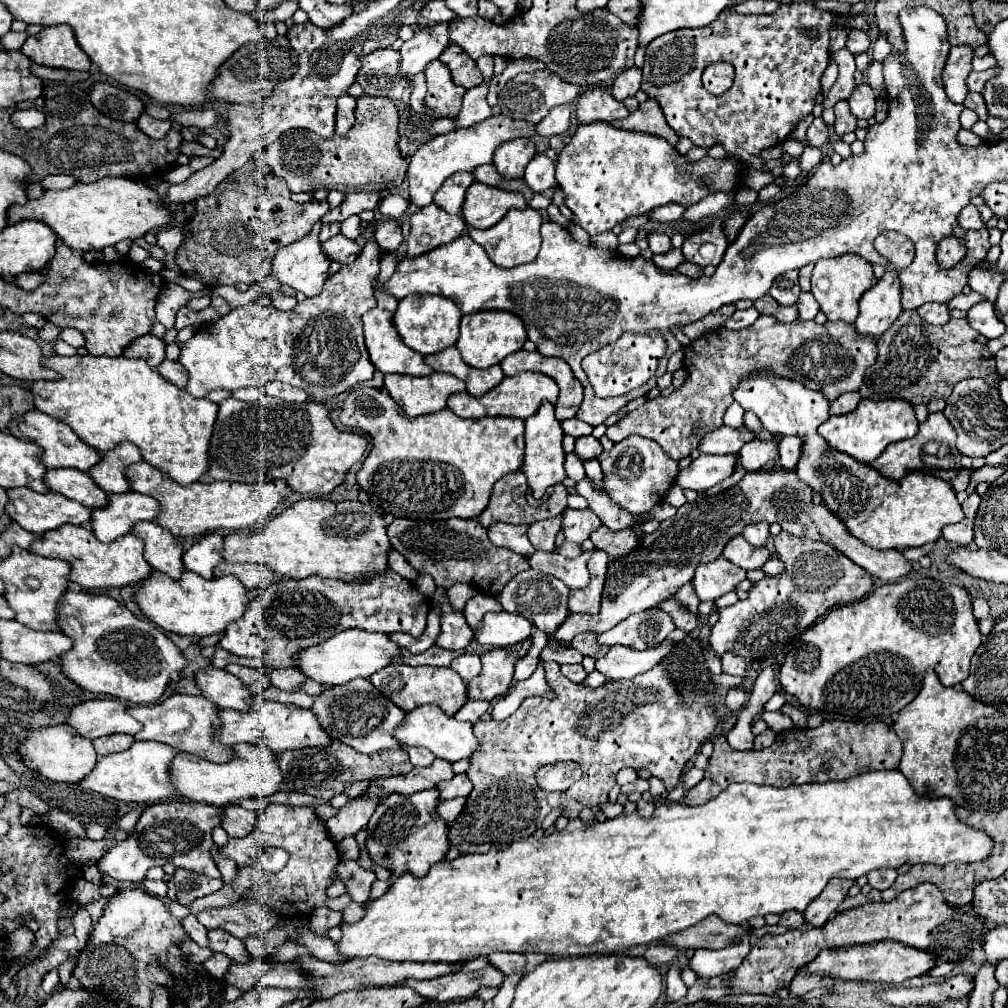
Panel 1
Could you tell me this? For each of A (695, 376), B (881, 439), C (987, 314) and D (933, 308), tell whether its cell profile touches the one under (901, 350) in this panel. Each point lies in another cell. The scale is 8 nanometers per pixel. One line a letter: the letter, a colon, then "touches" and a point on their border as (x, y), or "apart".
A: touches (870, 365)
B: touches (890, 398)
C: touches (976, 329)
D: touches (930, 323)

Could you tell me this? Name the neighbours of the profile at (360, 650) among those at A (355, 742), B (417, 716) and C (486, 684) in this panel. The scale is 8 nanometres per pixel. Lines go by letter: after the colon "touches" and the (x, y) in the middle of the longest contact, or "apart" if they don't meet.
A: touches (348, 681)
B: apart
C: apart

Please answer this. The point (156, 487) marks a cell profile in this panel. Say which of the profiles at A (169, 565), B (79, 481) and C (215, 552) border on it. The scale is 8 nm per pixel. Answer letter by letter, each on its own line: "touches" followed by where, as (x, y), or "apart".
A: touches (166, 529)
B: apart
C: touches (207, 533)

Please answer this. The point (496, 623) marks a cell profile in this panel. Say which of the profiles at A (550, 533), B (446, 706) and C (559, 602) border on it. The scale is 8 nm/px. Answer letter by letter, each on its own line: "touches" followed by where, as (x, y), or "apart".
A: apart
B: apart
C: touches (519, 615)

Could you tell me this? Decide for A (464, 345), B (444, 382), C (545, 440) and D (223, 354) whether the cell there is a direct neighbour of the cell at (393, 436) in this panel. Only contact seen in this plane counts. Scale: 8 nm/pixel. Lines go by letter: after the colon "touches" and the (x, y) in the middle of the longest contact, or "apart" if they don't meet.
A: apart
B: touches (402, 409)
C: touches (524, 444)
D: touches (357, 385)

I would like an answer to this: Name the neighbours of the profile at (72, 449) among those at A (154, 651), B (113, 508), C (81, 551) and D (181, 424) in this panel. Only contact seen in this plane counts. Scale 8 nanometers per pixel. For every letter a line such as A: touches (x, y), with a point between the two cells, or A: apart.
A: apart
B: apart
C: apart
D: touches (69, 427)

